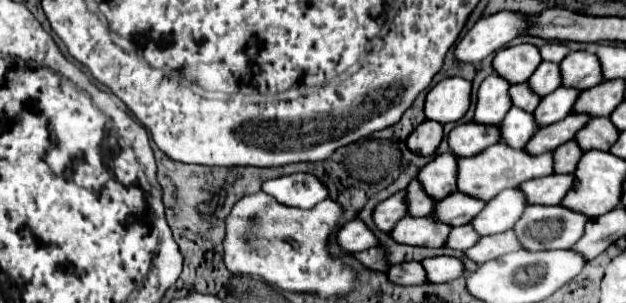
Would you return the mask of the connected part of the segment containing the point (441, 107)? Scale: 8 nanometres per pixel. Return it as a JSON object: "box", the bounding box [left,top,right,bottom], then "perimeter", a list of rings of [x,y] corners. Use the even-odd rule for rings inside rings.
{"box":[426,78,472,124],"perimeter":[[[444,78],[426,96],[426,118],[442,124],[458,122],[470,108],[472,82],[464,78]]]}

